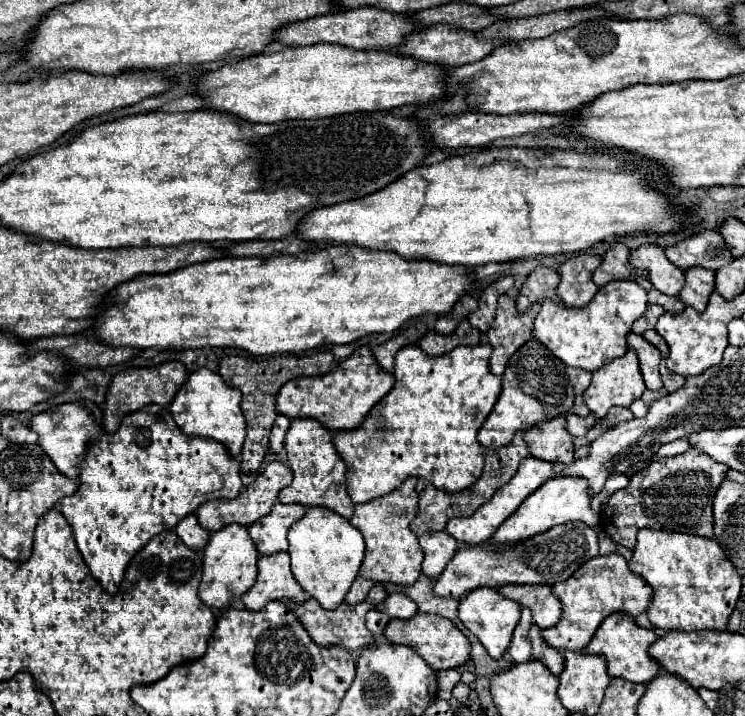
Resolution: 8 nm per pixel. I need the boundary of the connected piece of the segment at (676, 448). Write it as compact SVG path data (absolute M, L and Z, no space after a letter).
M676 439L676 441L672 441L672 443L662 445L662 447L660 447L660 451L654 455L654 459L662 459L662 457L674 457L674 455L680 455L680 453L688 451L690 447L692 447L692 445L690 445L690 441L686 441L686 439Z

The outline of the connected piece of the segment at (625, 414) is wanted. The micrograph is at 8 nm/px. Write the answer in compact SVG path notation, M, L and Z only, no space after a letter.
M612 407L610 409L610 413L606 415L606 419L604 419L604 427L606 429L610 429L610 427L616 427L618 423L622 423L622 421L628 421L628 419L632 419L634 415L632 415L632 411L630 409L622 409L622 407Z

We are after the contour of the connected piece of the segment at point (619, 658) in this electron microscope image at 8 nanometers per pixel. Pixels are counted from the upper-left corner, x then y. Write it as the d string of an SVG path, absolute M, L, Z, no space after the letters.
M610 615L604 619L604 623L594 633L588 647L584 647L582 653L586 655L602 655L606 659L606 669L610 679L624 679L630 683L650 683L656 675L660 675L660 669L648 659L648 647L658 639L658 635L650 629L642 629L634 623L628 615Z

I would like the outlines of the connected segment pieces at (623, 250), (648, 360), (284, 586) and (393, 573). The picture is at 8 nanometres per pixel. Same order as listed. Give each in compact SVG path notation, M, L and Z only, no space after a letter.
M624 243L612 245L604 255L602 265L592 275L594 283L604 287L610 281L630 281L630 277L634 277L634 267L628 263L628 255L630 249Z
M628 335L628 347L636 351L638 359L640 359L640 371L646 383L646 389L650 391L658 391L662 389L662 381L660 381L660 373L658 373L658 365L660 365L660 351L650 345L642 335Z
M276 553L260 557L258 561L258 579L254 587L242 595L242 603L248 611L260 611L270 601L292 601L304 603L308 595L294 579L290 571L288 553Z
M416 477L404 481L396 491L362 505L356 505L356 511L350 519L352 527L356 527L366 539L366 557L362 561L360 573L356 577L354 589L360 591L360 583L372 581L376 583L396 583L410 587L422 573L422 557L418 537L410 531L410 523L418 513L418 493L416 493Z

